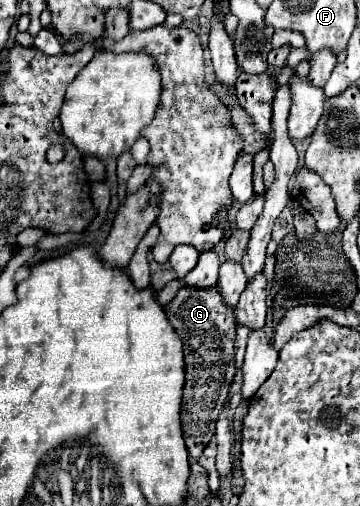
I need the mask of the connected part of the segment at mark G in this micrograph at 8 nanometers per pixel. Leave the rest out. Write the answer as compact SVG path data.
M184 287L178 291L176 299L164 309L170 325L184 341L186 385L182 397L182 429L190 457L198 459L204 447L214 437L216 417L224 405L224 397L228 397L232 379L236 375L234 367L236 321L232 309L224 309L218 289Z

